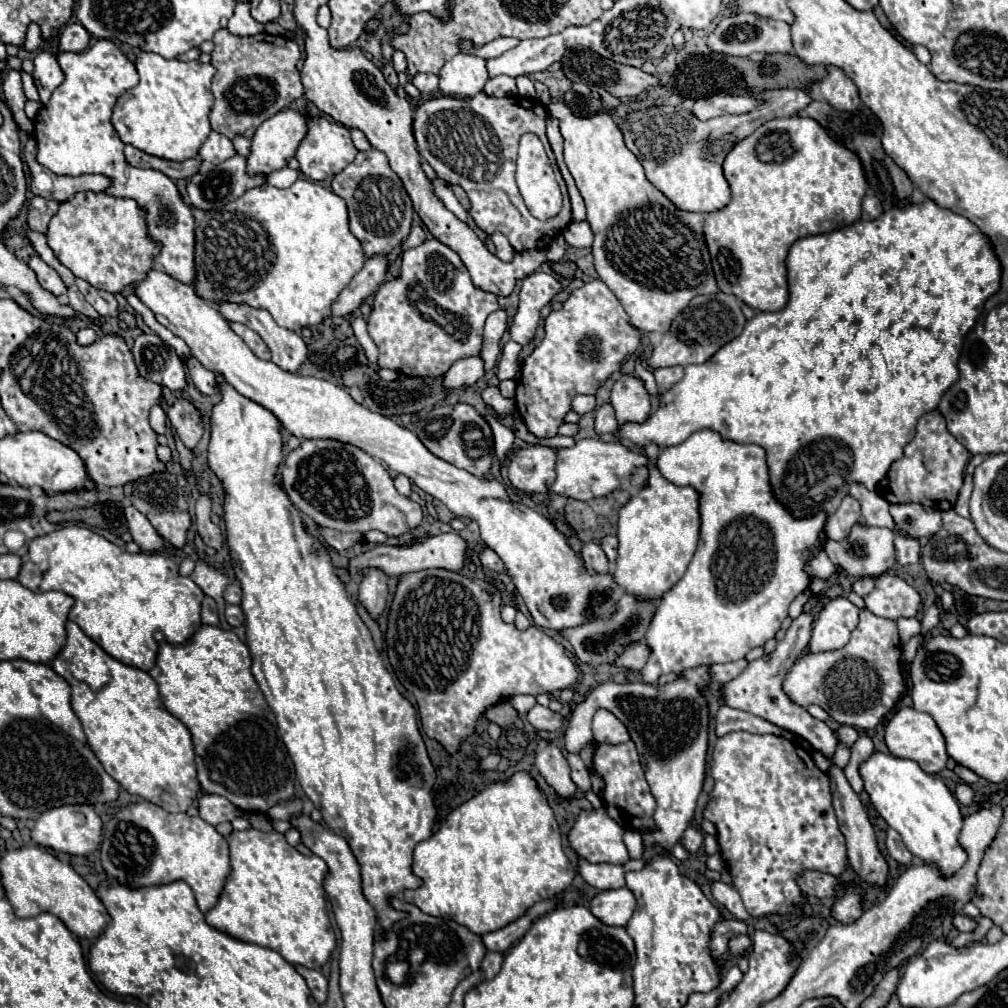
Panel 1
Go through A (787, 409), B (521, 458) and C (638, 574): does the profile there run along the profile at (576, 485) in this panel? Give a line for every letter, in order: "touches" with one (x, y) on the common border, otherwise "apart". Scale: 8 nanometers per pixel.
A: touches (630, 444)
B: touches (554, 470)
C: touches (648, 456)

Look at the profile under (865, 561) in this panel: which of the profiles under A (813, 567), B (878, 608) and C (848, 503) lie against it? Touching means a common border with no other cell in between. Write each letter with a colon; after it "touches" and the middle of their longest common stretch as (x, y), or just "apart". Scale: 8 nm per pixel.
A: touches (828, 558)
B: touches (883, 573)
C: touches (846, 538)

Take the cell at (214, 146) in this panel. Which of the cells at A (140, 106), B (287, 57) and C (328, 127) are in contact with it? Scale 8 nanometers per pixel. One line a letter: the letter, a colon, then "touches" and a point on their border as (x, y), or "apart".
A: touches (202, 143)
B: touches (222, 133)
C: apart

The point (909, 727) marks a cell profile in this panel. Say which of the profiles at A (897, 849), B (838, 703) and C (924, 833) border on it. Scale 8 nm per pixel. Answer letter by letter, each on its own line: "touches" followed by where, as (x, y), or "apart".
A: apart
B: touches (890, 714)
C: touches (914, 761)

